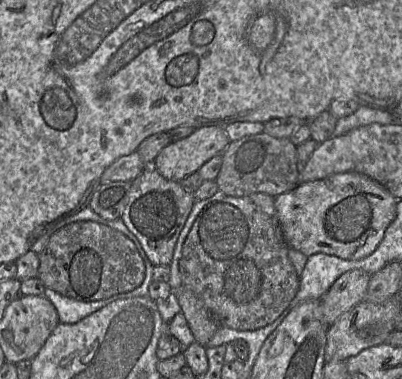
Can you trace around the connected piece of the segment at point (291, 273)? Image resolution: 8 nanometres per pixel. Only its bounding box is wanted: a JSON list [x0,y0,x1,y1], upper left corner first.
[179,190,300,331]

